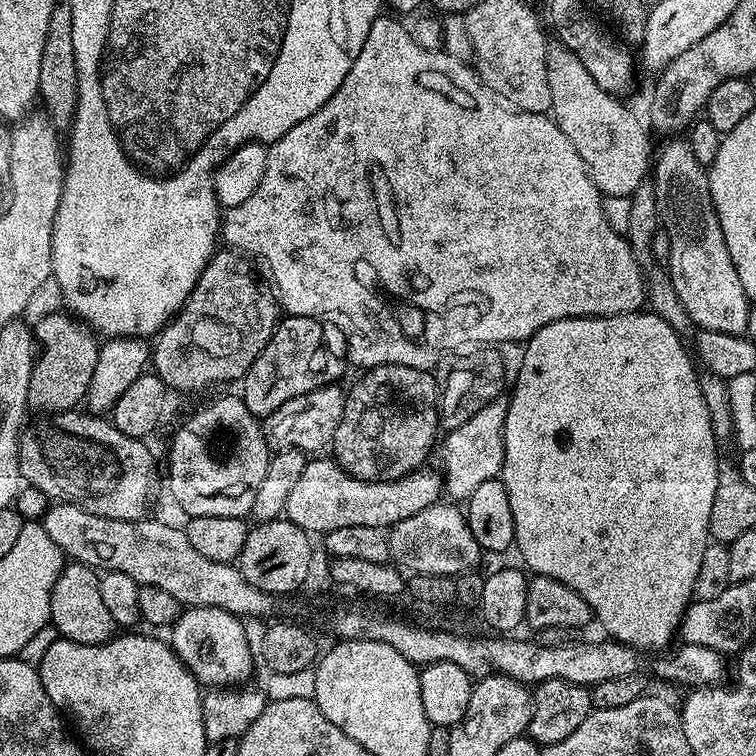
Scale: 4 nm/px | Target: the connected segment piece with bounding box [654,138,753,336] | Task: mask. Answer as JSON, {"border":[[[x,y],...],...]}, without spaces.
{"border":[[[672,138],[668,145],[654,156],[654,183],[656,201],[660,211],[662,231],[670,234],[670,258],[666,262],[668,275],[674,282],[674,290],[686,306],[688,318],[697,329],[713,328],[726,334],[743,336],[748,330],[748,319],[753,309],[742,282],[738,278],[738,270],[730,258],[730,250],[726,246],[726,238],[722,238],[722,226],[718,222],[716,207],[710,194],[710,182],[705,165],[694,158],[694,150],[690,150],[687,139]]]}

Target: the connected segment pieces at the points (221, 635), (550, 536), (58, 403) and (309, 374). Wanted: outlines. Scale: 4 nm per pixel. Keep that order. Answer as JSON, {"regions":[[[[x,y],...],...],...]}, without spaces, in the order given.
{"regions":[[[[188,608],[187,610],[181,611],[180,616],[178,619],[176,619],[175,624],[171,625],[170,633],[172,632],[172,637],[170,637],[170,643],[172,645],[172,649],[174,649],[178,654],[180,661],[182,661],[182,663],[188,668],[189,672],[191,672],[192,675],[200,681],[201,685],[207,686],[209,689],[240,686],[247,681],[244,679],[246,679],[247,676],[252,672],[252,652],[254,656],[253,645],[252,648],[250,645],[248,645],[248,632],[246,629],[244,629],[244,624],[245,621],[241,619],[241,617],[230,614],[221,608]]],[[[650,310],[613,316],[566,318],[542,326],[542,330],[538,330],[523,345],[524,357],[516,372],[516,385],[512,388],[512,396],[507,397],[504,464],[499,475],[506,486],[506,494],[510,494],[510,510],[514,514],[516,531],[514,548],[520,551],[524,559],[523,567],[529,573],[554,578],[570,586],[570,590],[582,594],[593,617],[598,624],[600,620],[611,639],[645,653],[648,651],[648,654],[659,653],[671,645],[668,643],[672,635],[677,635],[684,612],[693,603],[692,591],[698,578],[698,566],[702,566],[702,554],[706,554],[706,546],[710,543],[710,509],[714,506],[714,494],[722,482],[720,456],[716,453],[718,441],[710,422],[710,410],[706,410],[706,398],[702,398],[698,368],[690,352],[688,357],[680,339],[681,333],[662,322],[662,318]]],[[[64,310],[46,313],[34,324],[34,335],[40,349],[30,374],[29,409],[33,413],[40,412],[36,414],[73,411],[79,405],[76,403],[87,397],[94,366],[98,366],[100,344],[97,337],[75,315]]],[[[285,315],[277,323],[270,342],[264,347],[262,354],[258,354],[258,358],[254,358],[250,370],[242,381],[242,387],[244,387],[242,399],[244,405],[250,410],[250,414],[254,414],[258,418],[269,416],[290,398],[298,398],[302,394],[319,388],[327,388],[339,381],[336,379],[343,374],[344,363],[350,360],[350,352],[348,356],[348,344],[344,341],[343,330],[335,328],[332,324],[335,323],[325,322],[315,316],[290,315]]]]}

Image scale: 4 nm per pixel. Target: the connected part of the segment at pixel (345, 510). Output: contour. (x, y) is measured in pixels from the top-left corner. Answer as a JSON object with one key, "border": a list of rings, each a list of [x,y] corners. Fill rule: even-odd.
{"border":[[[324,458],[309,459],[284,507],[289,522],[309,534],[327,534],[330,530],[338,530],[338,526],[374,526],[391,530],[402,518],[410,518],[418,514],[418,510],[441,503],[443,477],[439,471],[431,472],[431,467],[417,468],[409,476],[397,480],[359,480],[335,459],[320,459]]]}

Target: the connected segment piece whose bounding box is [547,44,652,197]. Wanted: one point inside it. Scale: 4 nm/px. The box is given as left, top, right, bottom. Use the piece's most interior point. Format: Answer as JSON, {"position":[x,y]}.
{"position":[613,143]}

